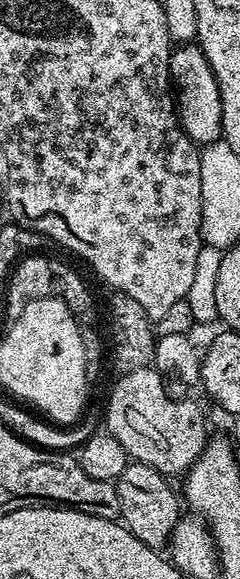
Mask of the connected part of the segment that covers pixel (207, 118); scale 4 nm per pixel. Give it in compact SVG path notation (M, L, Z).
M185 42L172 49L169 58L169 74L175 89L175 111L182 130L198 146L215 144L222 139L221 119L223 102L219 94L219 82L207 62L200 46Z

